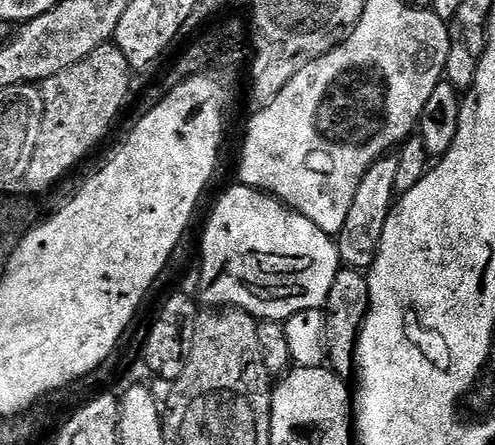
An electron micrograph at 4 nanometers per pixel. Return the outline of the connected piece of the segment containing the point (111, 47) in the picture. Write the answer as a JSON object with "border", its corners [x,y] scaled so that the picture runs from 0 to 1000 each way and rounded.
{"border":[[[222,94],[200,103],[200,112],[184,112],[168,139],[152,139],[152,148],[135,148],[135,157],[119,157],[119,166],[89,180],[81,191],[91,231],[87,292],[79,292],[79,328],[71,328],[71,355],[63,355],[63,373],[55,373],[46,407],[48,420],[61,422],[61,434],[83,431],[103,420],[113,404],[127,402],[218,301],[220,285],[234,274],[236,258],[251,247],[261,225],[261,196],[269,189],[261,169],[265,155],[248,112]]]}

